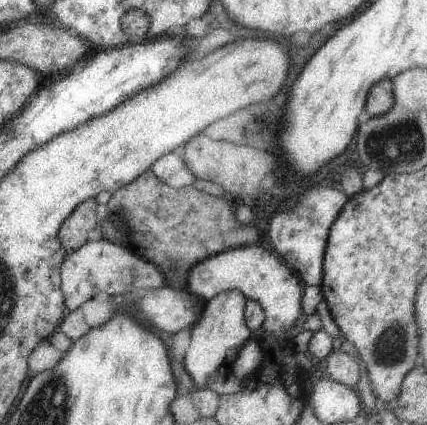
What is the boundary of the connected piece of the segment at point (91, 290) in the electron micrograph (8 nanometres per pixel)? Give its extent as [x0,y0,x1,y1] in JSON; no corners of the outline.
[60,238,165,311]

